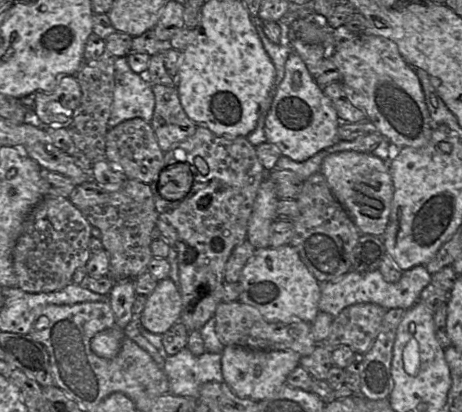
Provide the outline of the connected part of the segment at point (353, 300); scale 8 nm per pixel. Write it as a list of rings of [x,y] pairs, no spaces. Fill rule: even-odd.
[[[418,265],[402,272],[401,279],[396,283],[387,282],[379,270],[372,272],[350,270],[338,280],[319,282],[321,289],[319,309],[333,317],[337,317],[346,307],[359,303],[376,304],[386,310],[394,308],[408,310],[419,301],[421,292],[431,283],[432,275],[424,265]]]

